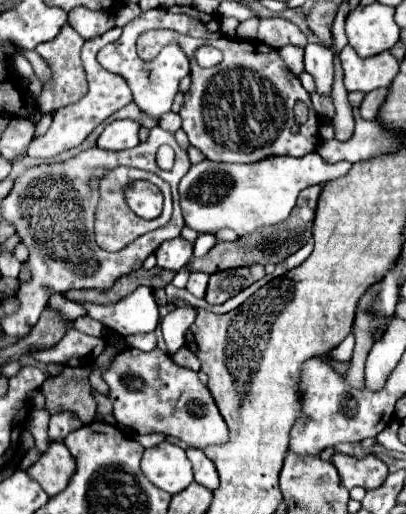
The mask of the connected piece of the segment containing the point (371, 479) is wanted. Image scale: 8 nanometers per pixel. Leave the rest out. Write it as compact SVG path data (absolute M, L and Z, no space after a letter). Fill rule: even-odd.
M334 454L332 464L338 468L342 484L348 490L352 490L354 486L362 486L364 490L380 488L388 476L386 464L376 456L350 458L344 454Z

